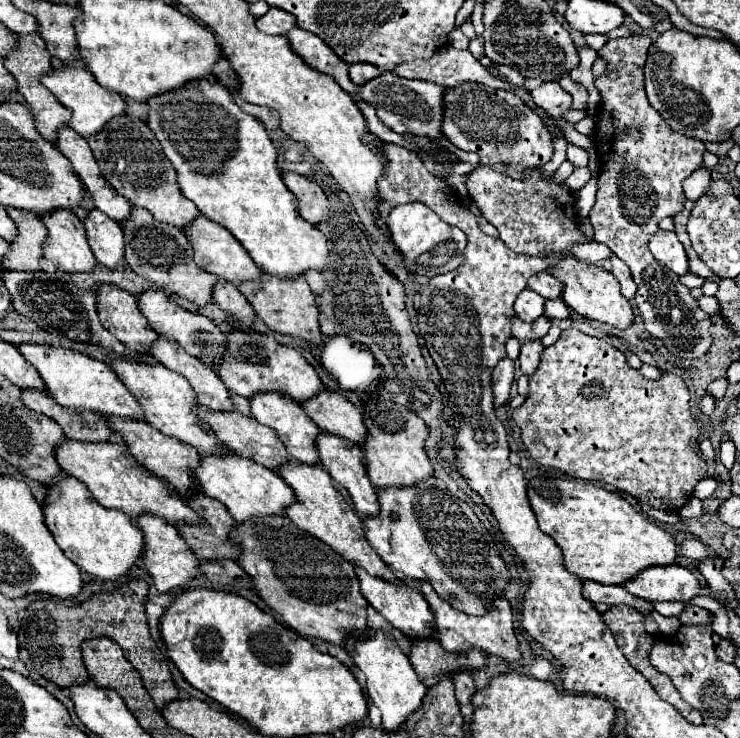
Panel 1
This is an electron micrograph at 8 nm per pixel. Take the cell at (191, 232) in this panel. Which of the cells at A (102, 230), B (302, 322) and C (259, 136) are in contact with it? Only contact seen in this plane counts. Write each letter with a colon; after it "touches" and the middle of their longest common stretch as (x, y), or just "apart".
A: apart
B: touches (250, 280)
C: touches (235, 240)

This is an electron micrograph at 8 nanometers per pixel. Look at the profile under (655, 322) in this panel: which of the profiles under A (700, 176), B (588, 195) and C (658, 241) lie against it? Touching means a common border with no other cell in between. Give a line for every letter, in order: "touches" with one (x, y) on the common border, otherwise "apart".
A: touches (686, 178)
B: touches (595, 195)
C: touches (656, 258)

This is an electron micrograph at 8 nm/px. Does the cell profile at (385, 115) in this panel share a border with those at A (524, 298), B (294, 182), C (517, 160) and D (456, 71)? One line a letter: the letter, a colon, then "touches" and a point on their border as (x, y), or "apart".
A: apart
B: apart
C: touches (443, 114)
D: touches (420, 80)

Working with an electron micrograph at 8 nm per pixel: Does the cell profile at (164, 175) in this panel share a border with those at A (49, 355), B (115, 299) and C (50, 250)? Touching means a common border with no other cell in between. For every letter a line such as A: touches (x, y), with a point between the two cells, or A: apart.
A: apart
B: apart
C: apart

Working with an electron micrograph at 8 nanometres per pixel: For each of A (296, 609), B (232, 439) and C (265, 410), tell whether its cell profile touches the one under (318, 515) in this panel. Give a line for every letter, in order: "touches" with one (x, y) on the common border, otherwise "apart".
A: touches (319, 540)
B: touches (282, 464)
C: touches (303, 462)

